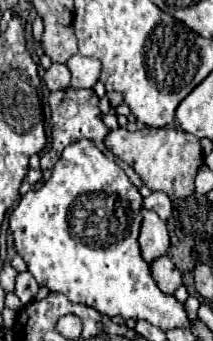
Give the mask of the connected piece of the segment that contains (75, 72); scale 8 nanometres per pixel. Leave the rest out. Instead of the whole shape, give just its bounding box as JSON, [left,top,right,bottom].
[67,54,101,88]

